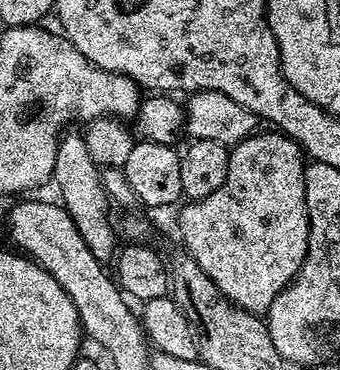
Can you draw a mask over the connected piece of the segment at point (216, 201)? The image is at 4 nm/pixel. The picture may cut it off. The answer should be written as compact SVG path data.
M255 132L244 141L238 143L237 146L230 150L230 159L228 160L228 176L224 180L224 184L220 184L220 188L216 188L216 192L212 192L212 196L204 196L197 200L187 201L186 207L178 214L178 230L182 233L182 242L186 245L185 253L189 257L196 260L196 264L200 264L200 268L204 268L204 272L212 280L212 284L216 284L216 288L220 288L220 292L242 310L247 310L250 314L259 316L265 315L270 309L270 305L276 296L280 296L280 292L290 281L298 275L300 268L306 259L308 252L308 240L310 239L310 217L308 216L308 204L306 203L306 188L304 180L306 176L307 159L304 157L304 151L298 143L294 142L287 134L281 132L269 132L270 134L262 134L263 132Z

